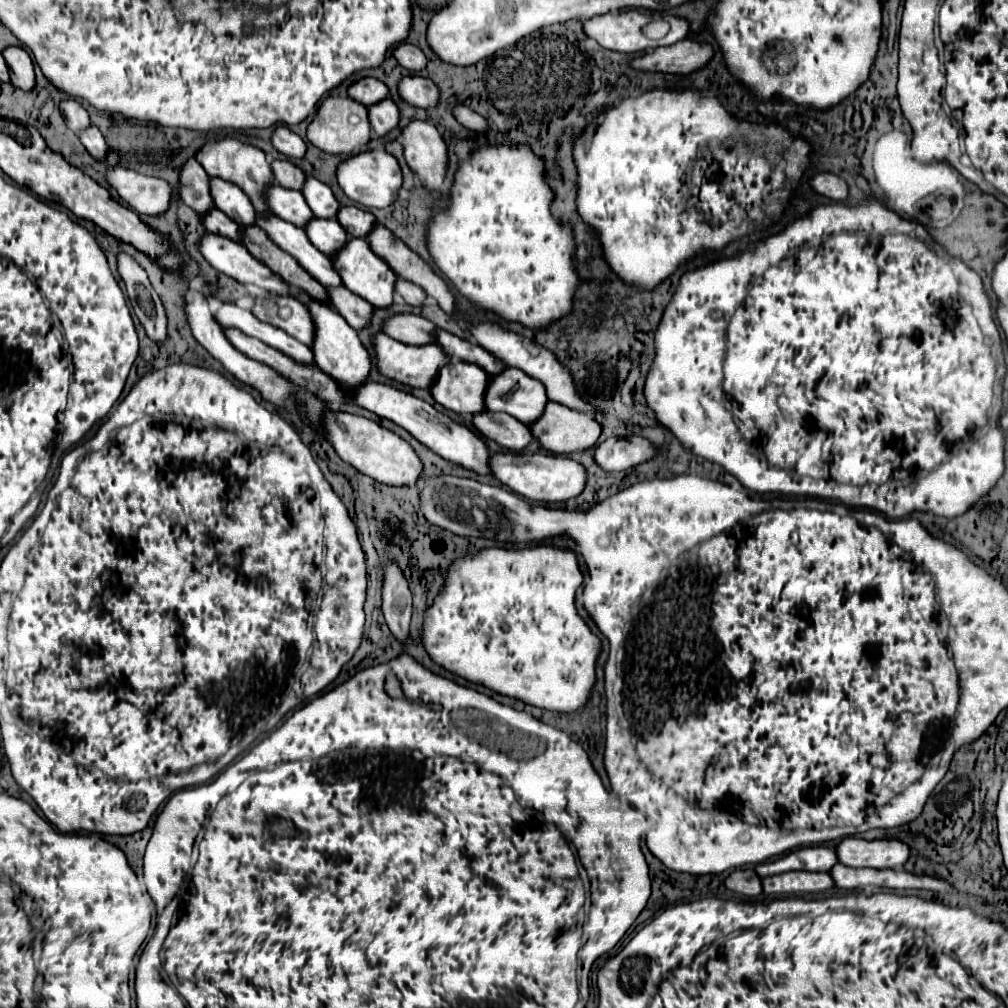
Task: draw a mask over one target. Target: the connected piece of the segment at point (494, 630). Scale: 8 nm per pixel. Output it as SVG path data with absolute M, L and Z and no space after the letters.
M536 546L526 550L484 548L476 556L464 556L448 570L444 592L426 612L424 648L430 658L446 670L488 686L498 694L518 698L526 704L554 710L580 710L596 682L596 658L600 640L590 632L574 606L574 594L582 584L582 572L572 552L554 546Z

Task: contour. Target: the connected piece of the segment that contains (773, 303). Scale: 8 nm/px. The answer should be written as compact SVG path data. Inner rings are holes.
M872 202L868 206L818 206L810 212L810 216L788 224L784 232L770 236L766 242L756 244L742 256L686 272L658 326L656 358L644 388L648 406L656 412L658 422L664 424L692 454L724 466L724 470L734 474L742 486L760 494L780 492L834 498L826 496L826 484L836 482L870 488L856 490L852 506L862 504L876 508L888 518L902 518L910 512L932 512L944 518L964 514L978 498L988 494L1004 474L1004 432L999 418L1003 409L1002 384L1007 373L1005 342L998 324L994 324L990 298L984 294L980 276L962 264L960 259L948 258L940 246L932 244L932 250L940 254L938 258L922 240L926 242L928 236L920 234L920 224L902 220L880 202Z

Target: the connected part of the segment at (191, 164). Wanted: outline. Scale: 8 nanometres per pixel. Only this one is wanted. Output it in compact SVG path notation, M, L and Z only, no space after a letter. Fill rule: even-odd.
M190 158L184 164L180 172L178 190L180 190L180 198L184 200L184 204L190 206L200 216L204 216L214 206L214 198L210 194L210 176L194 158Z

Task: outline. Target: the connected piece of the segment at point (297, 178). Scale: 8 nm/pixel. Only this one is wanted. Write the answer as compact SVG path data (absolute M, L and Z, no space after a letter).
M274 160L272 162L272 172L274 172L274 180L288 188L288 190L302 190L304 188L304 182L306 182L306 174L294 166L292 162L288 160Z

